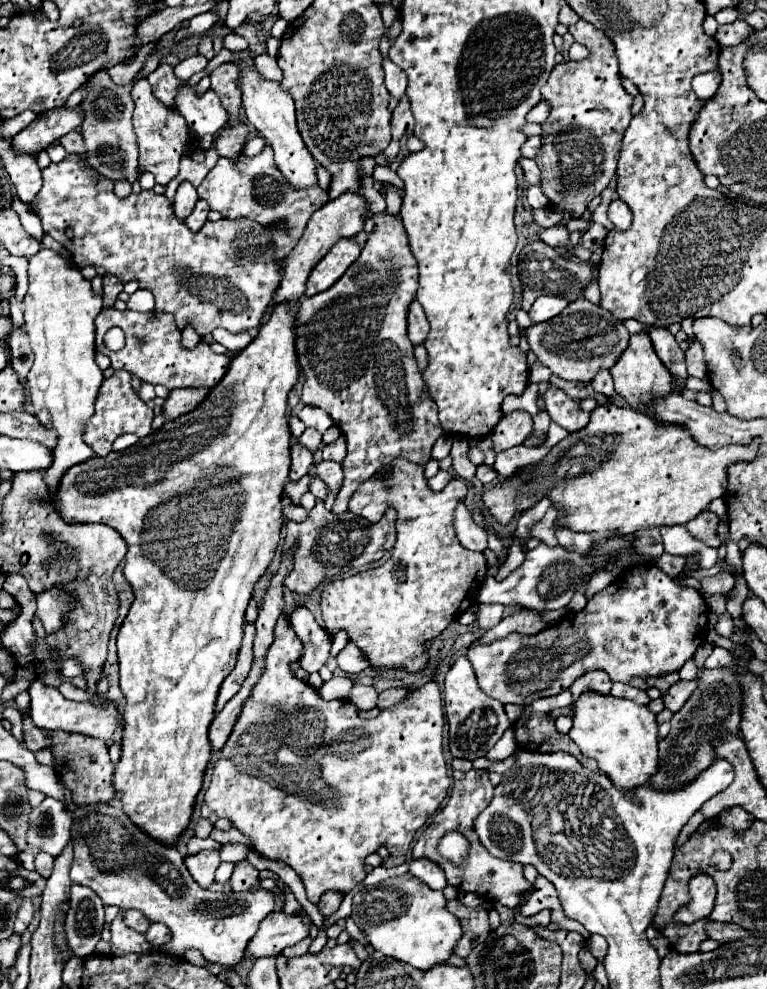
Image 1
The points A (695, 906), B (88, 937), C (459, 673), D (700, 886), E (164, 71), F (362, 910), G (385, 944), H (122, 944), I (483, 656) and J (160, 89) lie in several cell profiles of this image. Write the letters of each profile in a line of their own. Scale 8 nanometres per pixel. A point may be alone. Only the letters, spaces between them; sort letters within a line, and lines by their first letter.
A D
B
C
E J
F G
H
I

